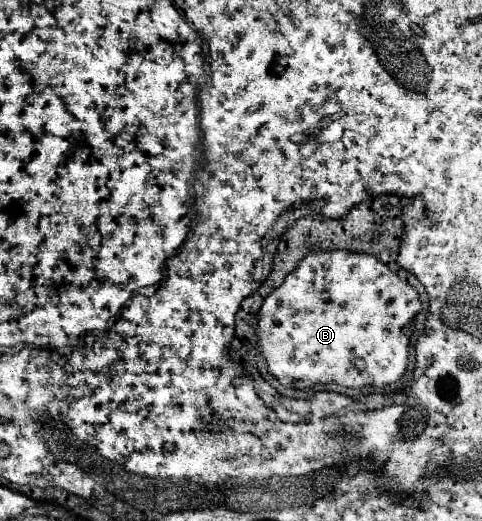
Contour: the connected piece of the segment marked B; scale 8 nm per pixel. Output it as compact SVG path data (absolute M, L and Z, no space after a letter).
M313 247L295 267L295 271L291 271L285 281L273 289L259 313L257 313L257 341L259 341L259 353L263 355L269 373L285 387L295 387L295 389L311 389L315 383L335 383L341 387L351 387L351 389L363 389L363 387L385 387L385 385L395 385L401 381L405 369L407 369L407 361L409 361L409 341L411 341L411 334L415 330L414 319L423 309L423 303L419 299L419 293L405 283L403 279L399 279L387 265L383 265L375 255L369 253L353 253L347 249L321 249L321 247Z

